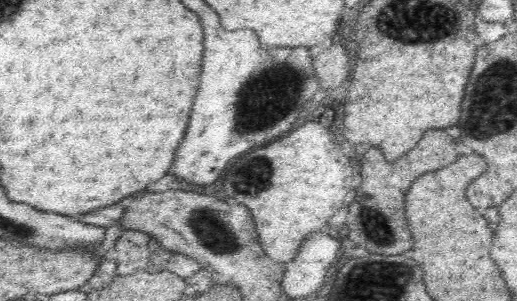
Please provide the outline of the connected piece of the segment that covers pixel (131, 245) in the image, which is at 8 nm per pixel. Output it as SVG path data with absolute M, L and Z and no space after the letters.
M125 229L116 238L116 252L118 253L117 274L128 276L139 270L144 270L148 266L148 261L154 259L148 249L149 234L142 231Z

